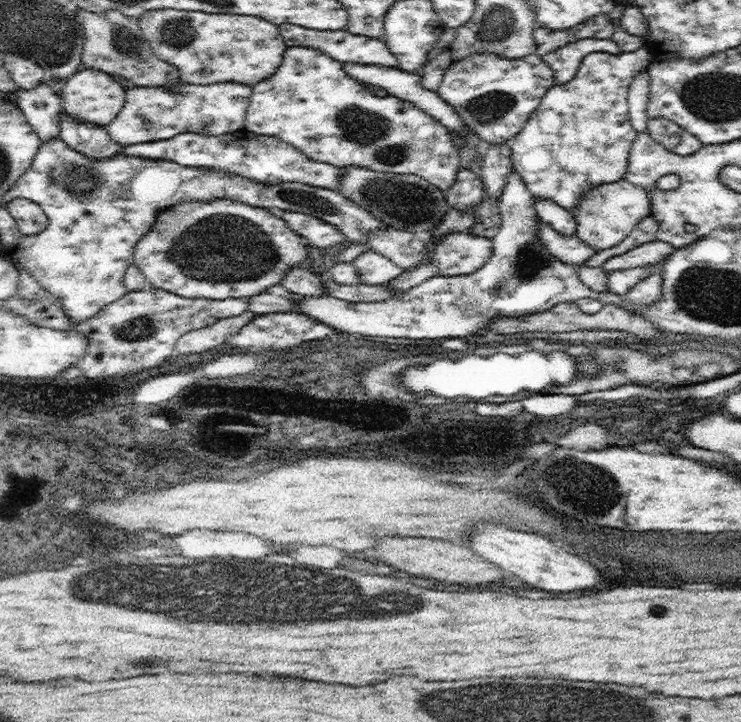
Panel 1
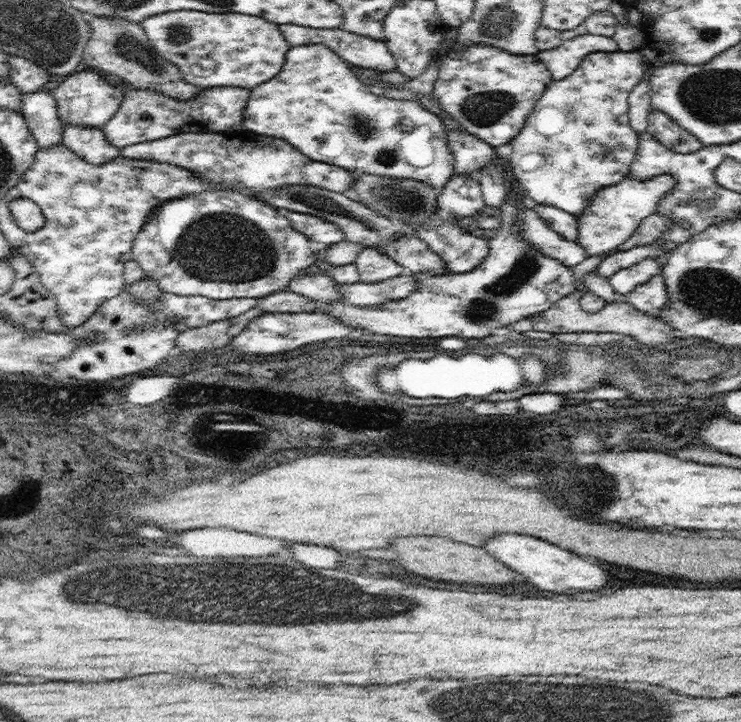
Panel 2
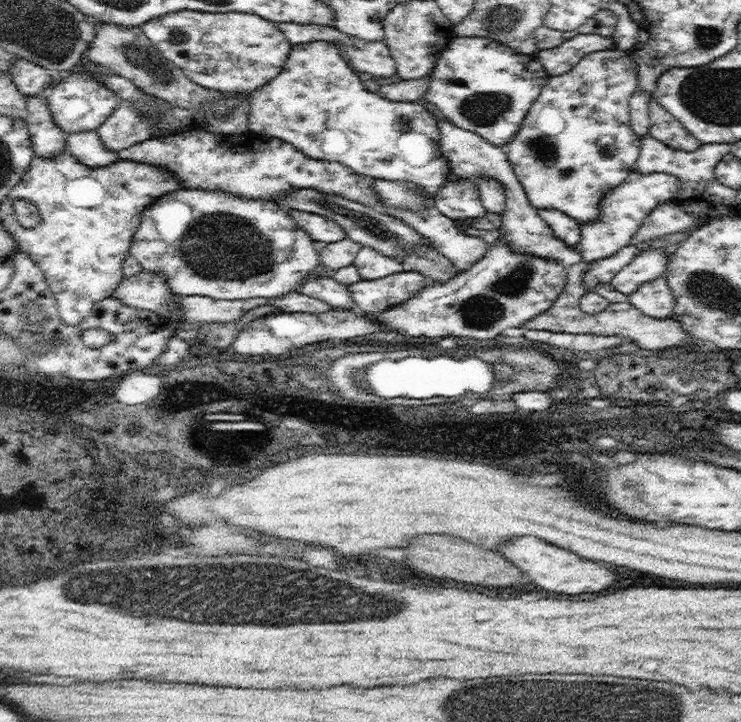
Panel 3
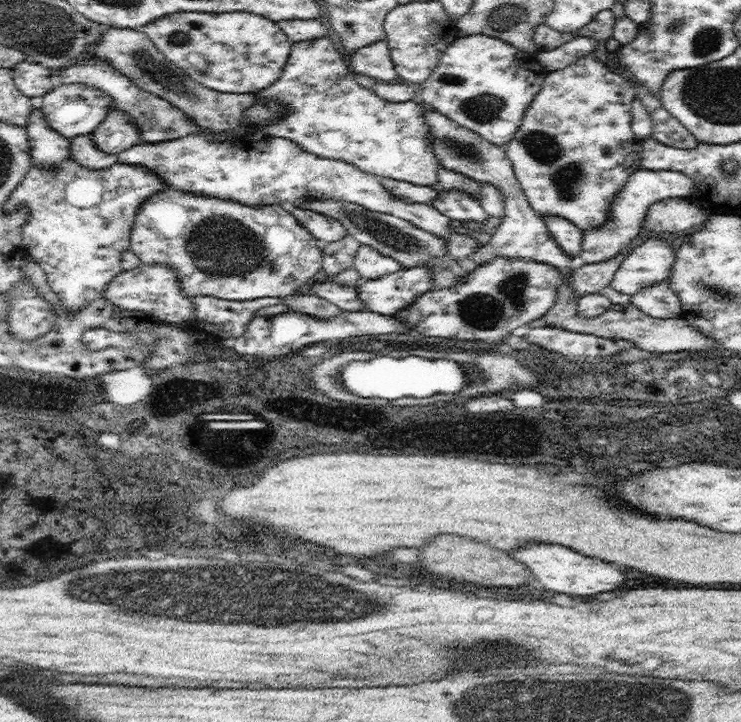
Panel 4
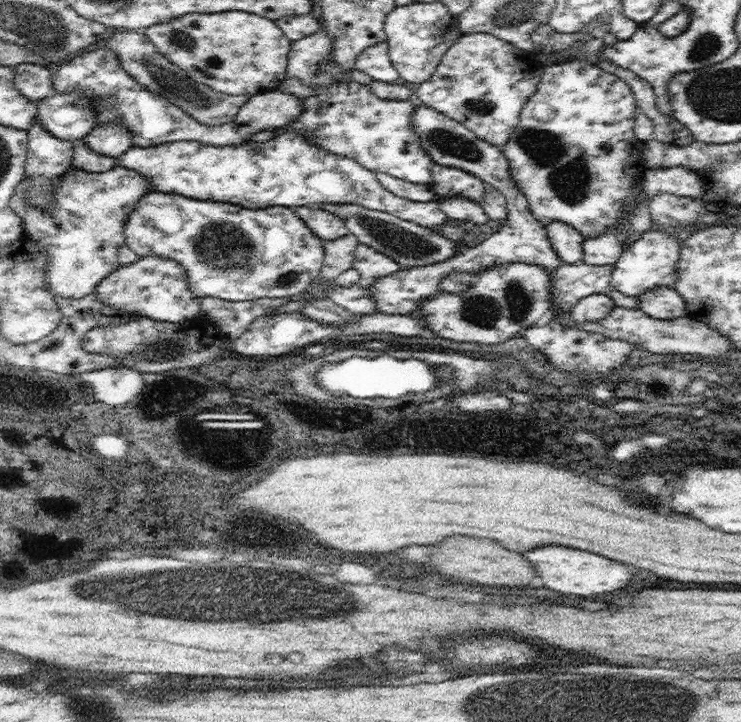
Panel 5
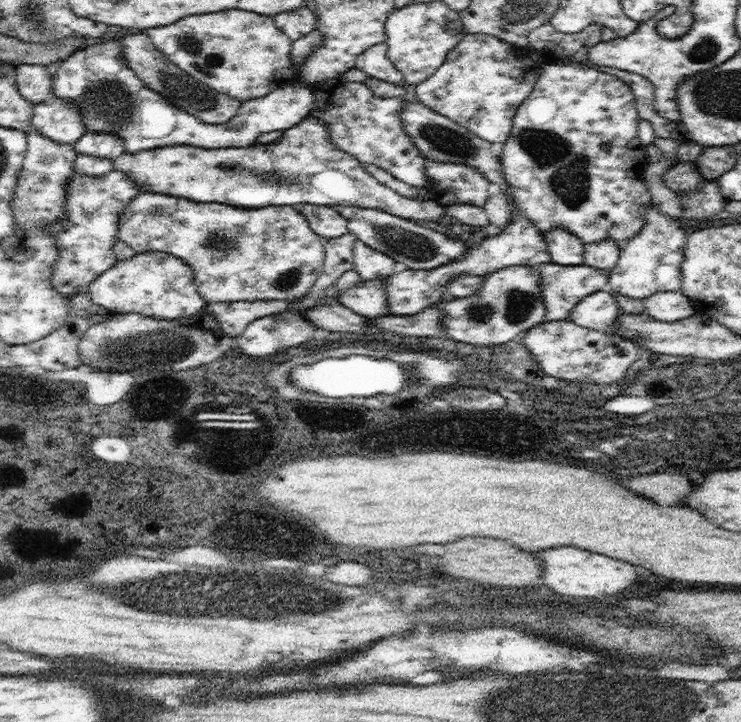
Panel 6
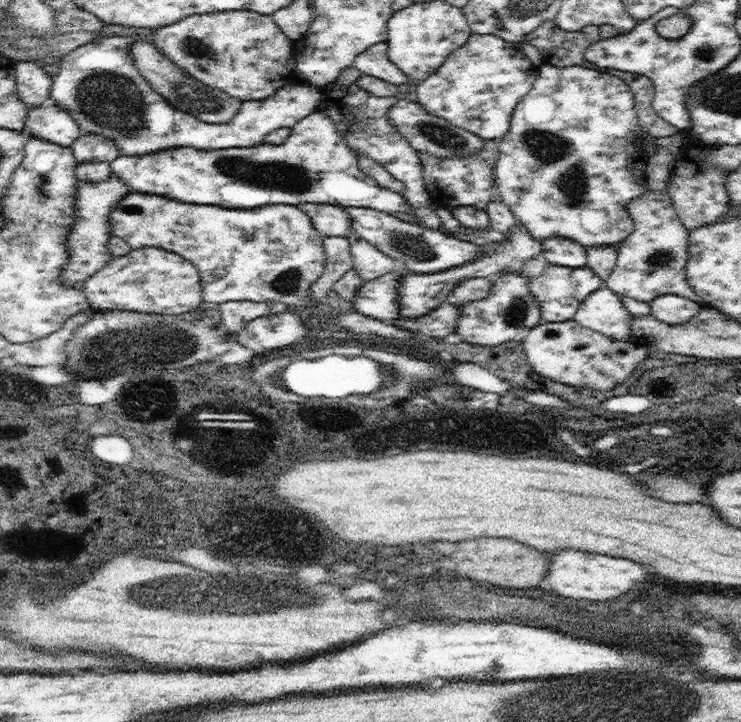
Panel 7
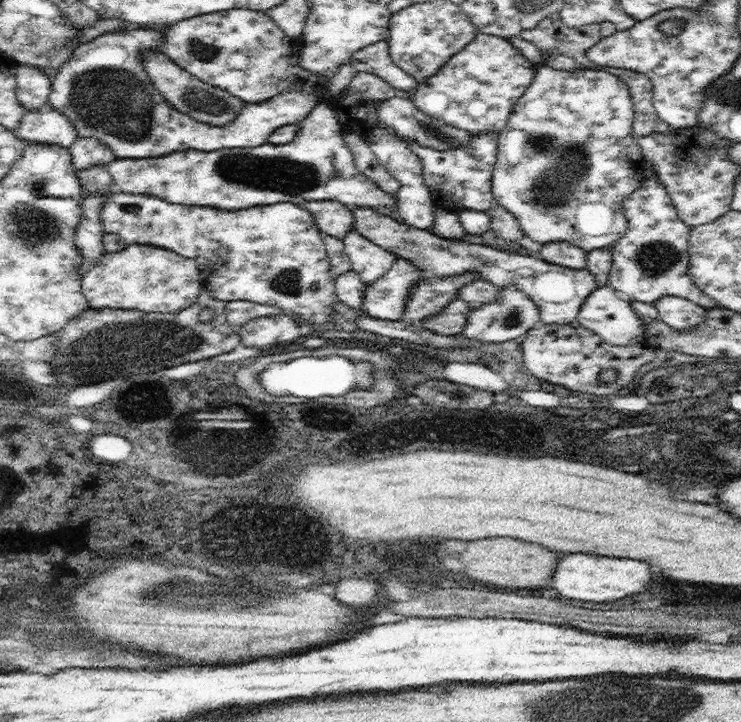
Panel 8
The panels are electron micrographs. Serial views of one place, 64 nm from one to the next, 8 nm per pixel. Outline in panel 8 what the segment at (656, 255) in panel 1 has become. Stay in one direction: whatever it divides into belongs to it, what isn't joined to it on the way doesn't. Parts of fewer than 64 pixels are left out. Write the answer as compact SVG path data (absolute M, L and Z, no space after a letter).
M356 207L351 211L355 230L382 249L409 260L421 270L424 279L474 271L479 274L479 278L488 279L500 288L514 285L536 303L539 317L546 325L572 322L577 318L580 306L586 298L599 287L594 275L587 268L563 267L531 255L501 251L467 241L444 239L428 229L411 227L395 218L384 216L372 207Z

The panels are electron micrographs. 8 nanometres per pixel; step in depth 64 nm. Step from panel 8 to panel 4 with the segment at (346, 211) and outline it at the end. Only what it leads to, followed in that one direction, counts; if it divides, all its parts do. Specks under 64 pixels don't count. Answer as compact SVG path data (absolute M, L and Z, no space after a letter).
M282 203L281 205L290 214L293 214L298 219L298 222L317 239L330 243L340 240L347 235L347 230L336 218L326 216L321 212L314 212L314 210L304 208L304 206L293 205L292 203Z

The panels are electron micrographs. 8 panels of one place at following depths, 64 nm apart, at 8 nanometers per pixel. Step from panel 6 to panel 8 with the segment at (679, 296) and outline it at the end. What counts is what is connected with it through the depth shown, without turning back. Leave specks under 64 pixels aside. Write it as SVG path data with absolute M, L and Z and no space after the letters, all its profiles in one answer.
M666 295L654 303L658 311L658 319L677 331L695 329L704 322L707 309L698 303Z

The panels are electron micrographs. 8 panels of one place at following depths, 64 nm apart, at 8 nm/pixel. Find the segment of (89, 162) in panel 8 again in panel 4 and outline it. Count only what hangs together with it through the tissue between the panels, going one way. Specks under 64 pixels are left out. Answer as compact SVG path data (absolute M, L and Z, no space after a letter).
M112 111L90 134L96 146L104 152L117 155L141 142L137 124L126 112Z

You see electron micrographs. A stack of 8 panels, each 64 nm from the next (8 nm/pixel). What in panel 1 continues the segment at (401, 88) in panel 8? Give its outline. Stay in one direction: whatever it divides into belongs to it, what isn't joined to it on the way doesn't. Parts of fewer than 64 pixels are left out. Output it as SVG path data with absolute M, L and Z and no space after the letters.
M296 24L279 25L280 35L284 38L286 47L317 48L334 60L342 63L362 63L365 65L380 65L381 67L398 67L397 58L390 52L383 39L369 38L342 30L315 31Z

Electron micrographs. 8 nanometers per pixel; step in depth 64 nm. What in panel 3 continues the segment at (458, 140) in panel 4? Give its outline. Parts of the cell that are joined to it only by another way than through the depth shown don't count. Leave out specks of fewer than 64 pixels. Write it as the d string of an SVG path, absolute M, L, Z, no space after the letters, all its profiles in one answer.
M437 120L437 123L440 131L439 150L449 162L451 174L458 178L476 181L482 177L490 177L498 180L504 187L506 204L502 214L503 223L499 229L501 235L496 241L506 241L513 251L518 251L522 255L553 260L565 268L582 260L583 256L579 249L564 244L539 215L539 210L530 204L524 188L509 163L505 148L494 146L479 134L460 128L450 121Z

